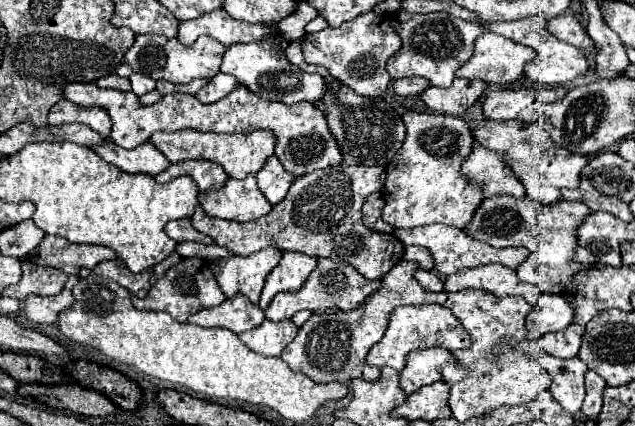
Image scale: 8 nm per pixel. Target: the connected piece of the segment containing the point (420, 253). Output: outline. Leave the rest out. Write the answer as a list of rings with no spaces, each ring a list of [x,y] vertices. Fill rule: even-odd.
[[[406,247],[406,259],[420,263],[420,269],[434,271],[434,257],[426,247]]]

